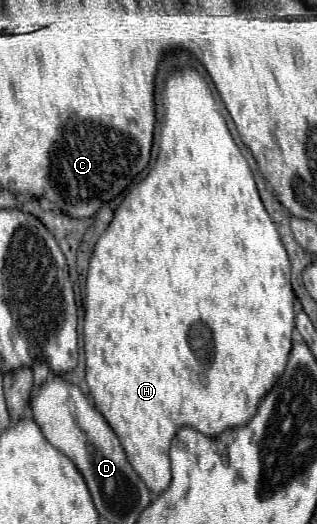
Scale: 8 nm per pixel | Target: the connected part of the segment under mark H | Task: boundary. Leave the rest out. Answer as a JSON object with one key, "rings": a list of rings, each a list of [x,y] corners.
{"rings":[[[201,74],[197,78],[187,76],[183,80],[169,80],[163,92],[165,118],[159,142],[159,158],[155,168],[141,180],[115,210],[113,222],[99,236],[95,244],[95,252],[89,264],[87,286],[85,286],[85,360],[87,360],[87,386],[95,400],[97,410],[105,416],[113,432],[117,434],[127,460],[135,468],[135,472],[143,478],[147,488],[155,494],[167,490],[171,482],[171,466],[169,466],[169,446],[179,428],[189,426],[199,430],[209,438],[217,438],[227,428],[245,426],[257,412],[261,398],[273,388],[275,380],[283,374],[287,366],[287,358],[291,352],[291,334],[295,326],[295,294],[291,288],[291,266],[285,252],[285,246],[279,238],[275,224],[271,222],[267,210],[261,204],[253,174],[249,170],[247,160],[239,152],[223,116],[219,114],[213,94],[203,80]]]}

